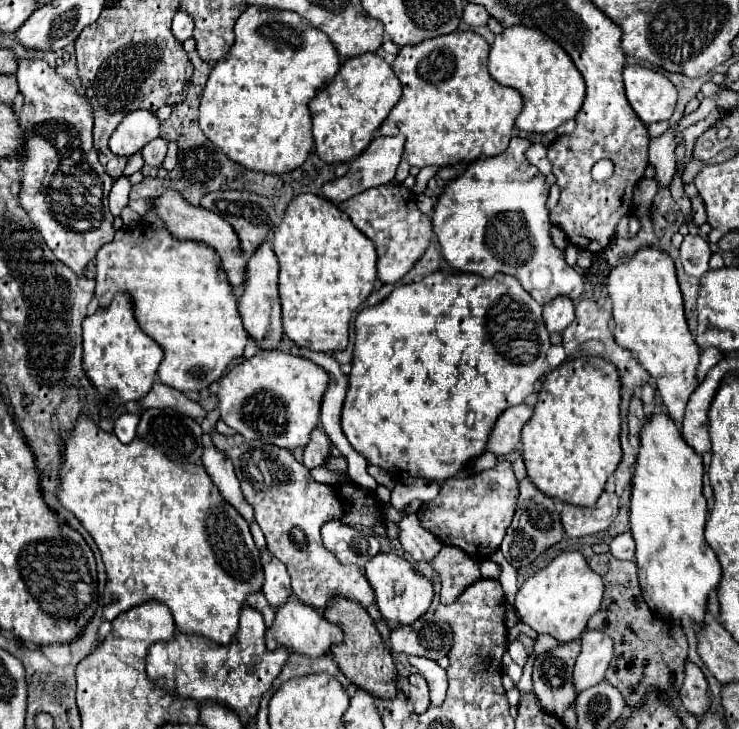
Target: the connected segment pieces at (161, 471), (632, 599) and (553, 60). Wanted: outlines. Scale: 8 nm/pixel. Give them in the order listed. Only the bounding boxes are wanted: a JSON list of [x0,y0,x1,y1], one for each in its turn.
[[57,411,263,645],[587,553,687,709],[489,25,585,133]]

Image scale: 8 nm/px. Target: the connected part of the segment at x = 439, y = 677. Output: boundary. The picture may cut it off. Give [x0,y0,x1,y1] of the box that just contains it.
[409,657,447,707]

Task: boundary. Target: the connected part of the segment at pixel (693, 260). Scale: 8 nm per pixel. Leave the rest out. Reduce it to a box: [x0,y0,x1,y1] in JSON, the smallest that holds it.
[681,235,711,277]

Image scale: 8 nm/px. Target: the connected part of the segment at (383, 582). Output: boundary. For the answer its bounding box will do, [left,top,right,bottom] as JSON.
[365,553,433,625]

